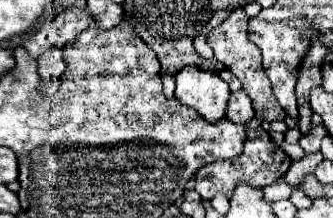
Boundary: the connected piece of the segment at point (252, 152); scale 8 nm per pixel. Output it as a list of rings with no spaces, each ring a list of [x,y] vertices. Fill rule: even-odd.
[[[259,127],[259,129],[255,129],[255,137],[249,135],[249,137],[245,139],[245,143],[243,143],[243,153],[241,153],[239,157],[235,157],[235,159],[219,159],[219,161],[215,161],[215,163],[203,165],[203,167],[195,173],[195,179],[197,179],[195,189],[197,189],[197,193],[199,193],[203,199],[207,199],[207,201],[211,201],[217,193],[231,197],[233,187],[235,187],[239,181],[245,181],[245,183],[249,183],[249,185],[253,185],[253,187],[265,187],[265,185],[277,181],[279,177],[283,177],[285,171],[289,169],[289,165],[291,165],[291,159],[271,141],[271,137],[267,135],[267,131]]]

